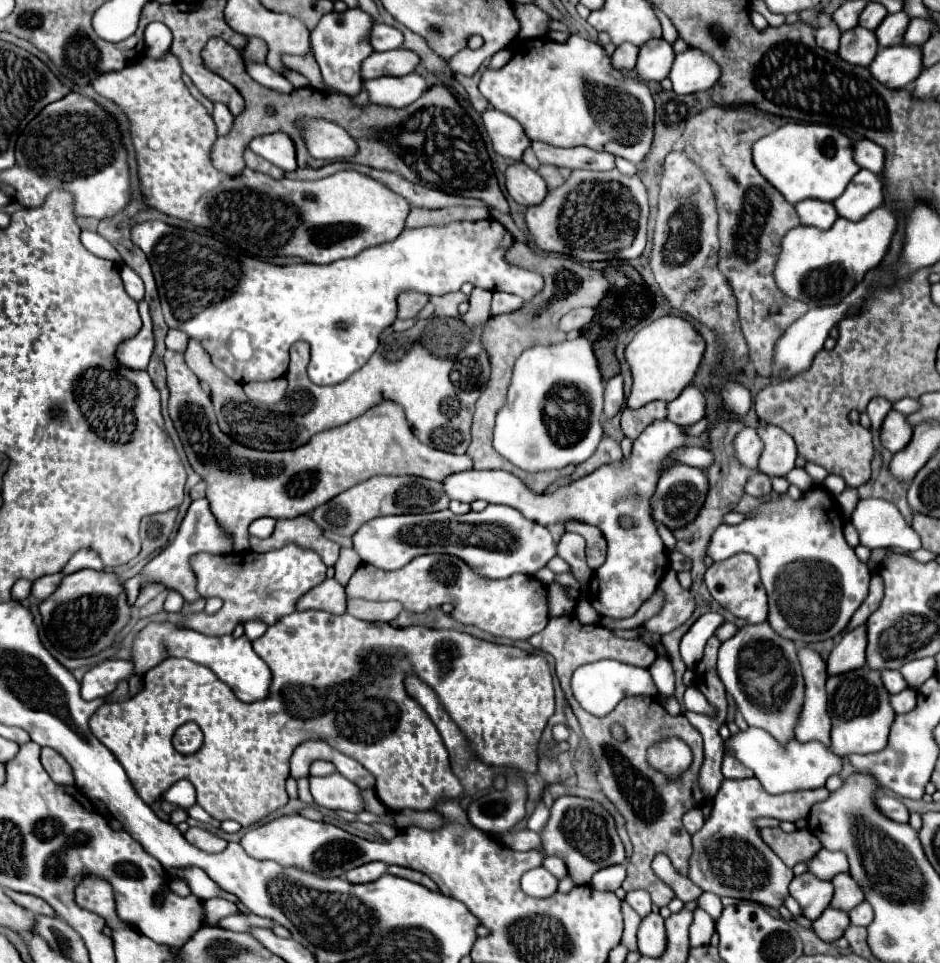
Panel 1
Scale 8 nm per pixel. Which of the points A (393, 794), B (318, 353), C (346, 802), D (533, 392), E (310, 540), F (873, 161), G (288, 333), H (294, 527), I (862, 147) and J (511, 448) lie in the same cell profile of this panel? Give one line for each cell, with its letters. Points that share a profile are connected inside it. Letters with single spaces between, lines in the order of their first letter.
A
B G
C
D J
E H
F I

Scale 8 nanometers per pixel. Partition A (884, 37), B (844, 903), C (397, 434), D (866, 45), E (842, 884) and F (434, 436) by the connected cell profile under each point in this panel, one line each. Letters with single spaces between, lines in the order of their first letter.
A
B E
C
D
F

